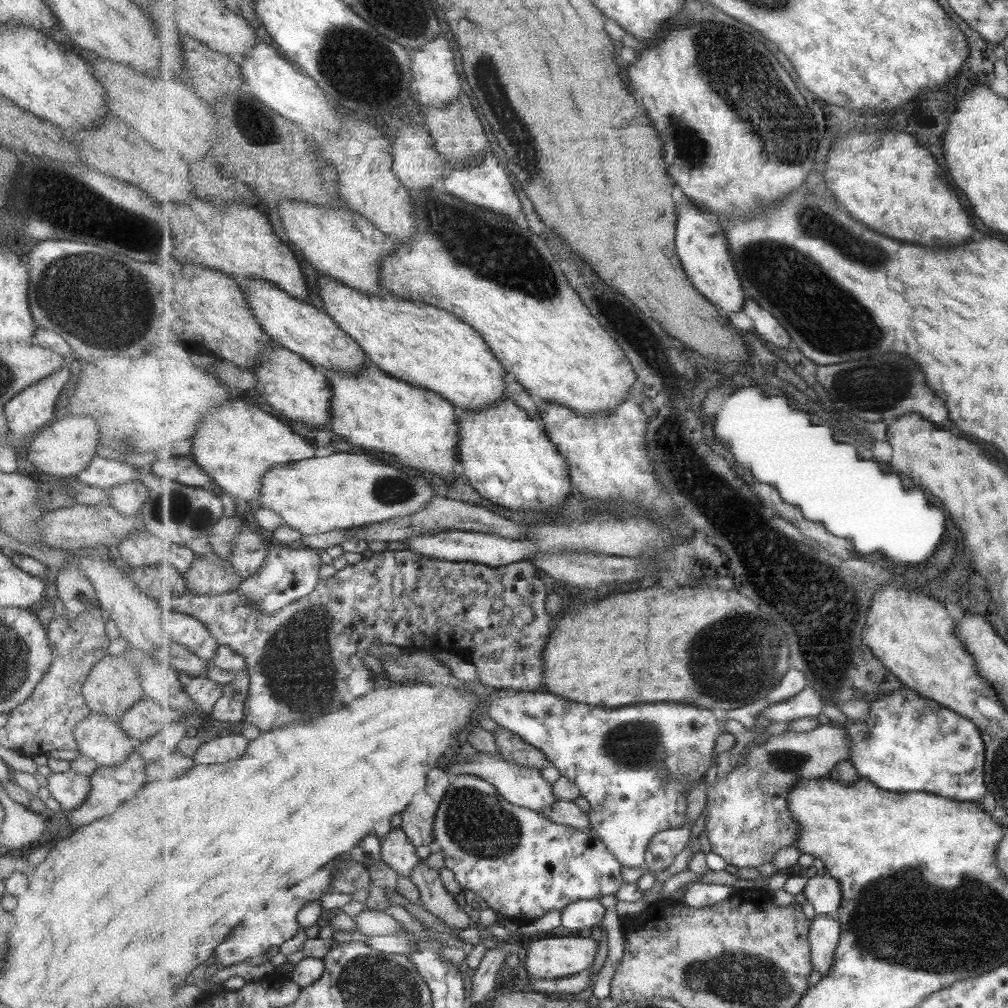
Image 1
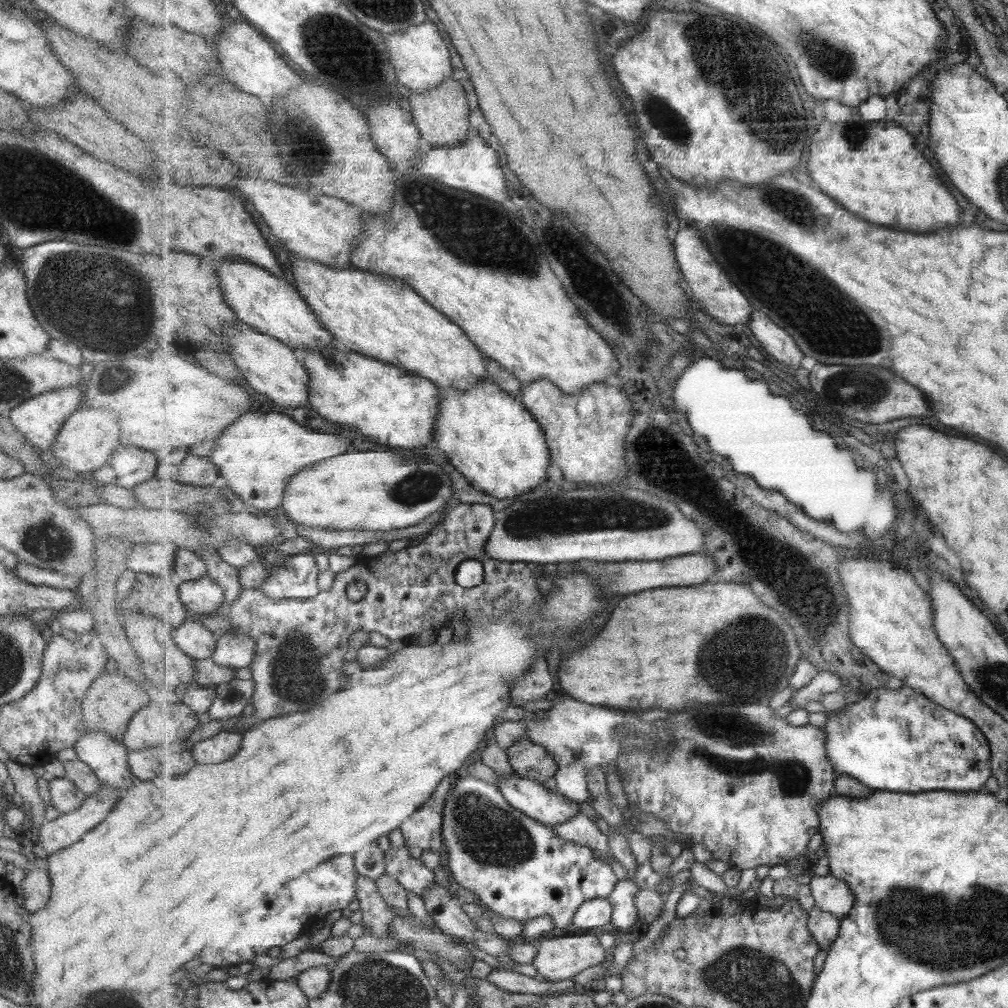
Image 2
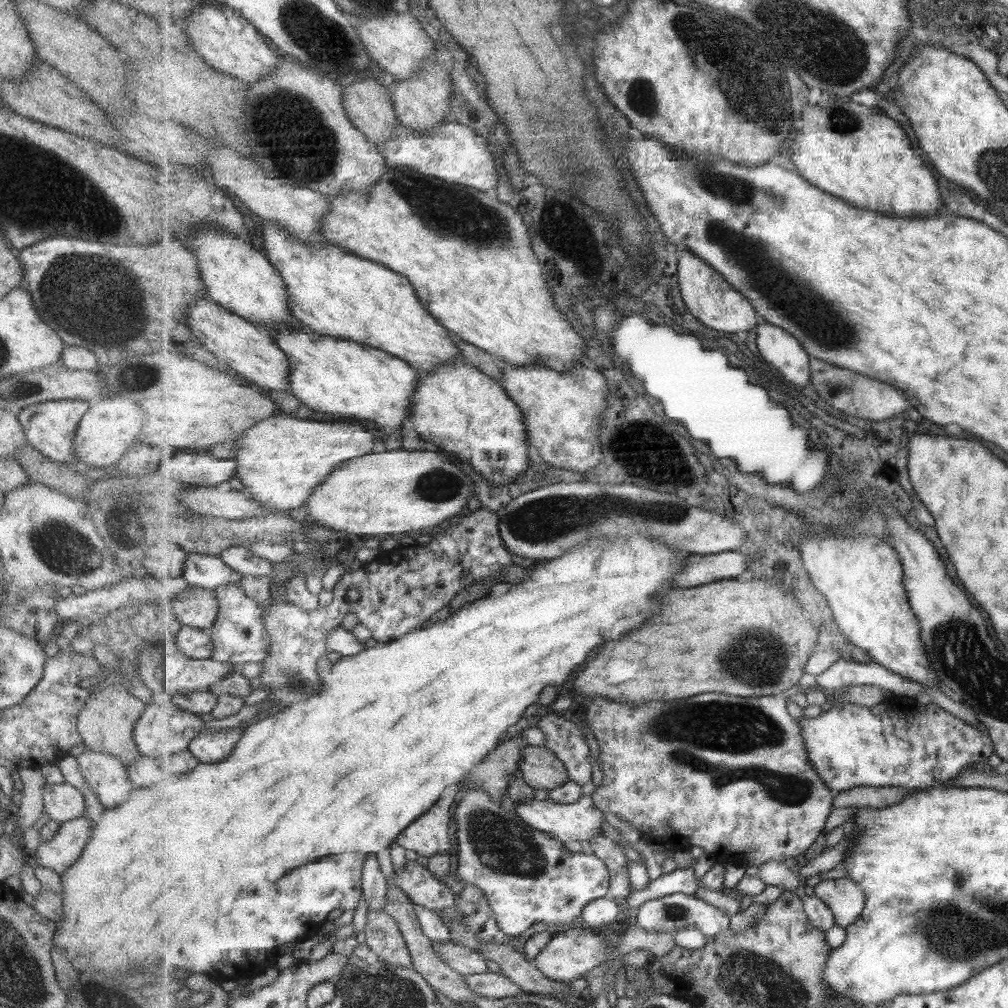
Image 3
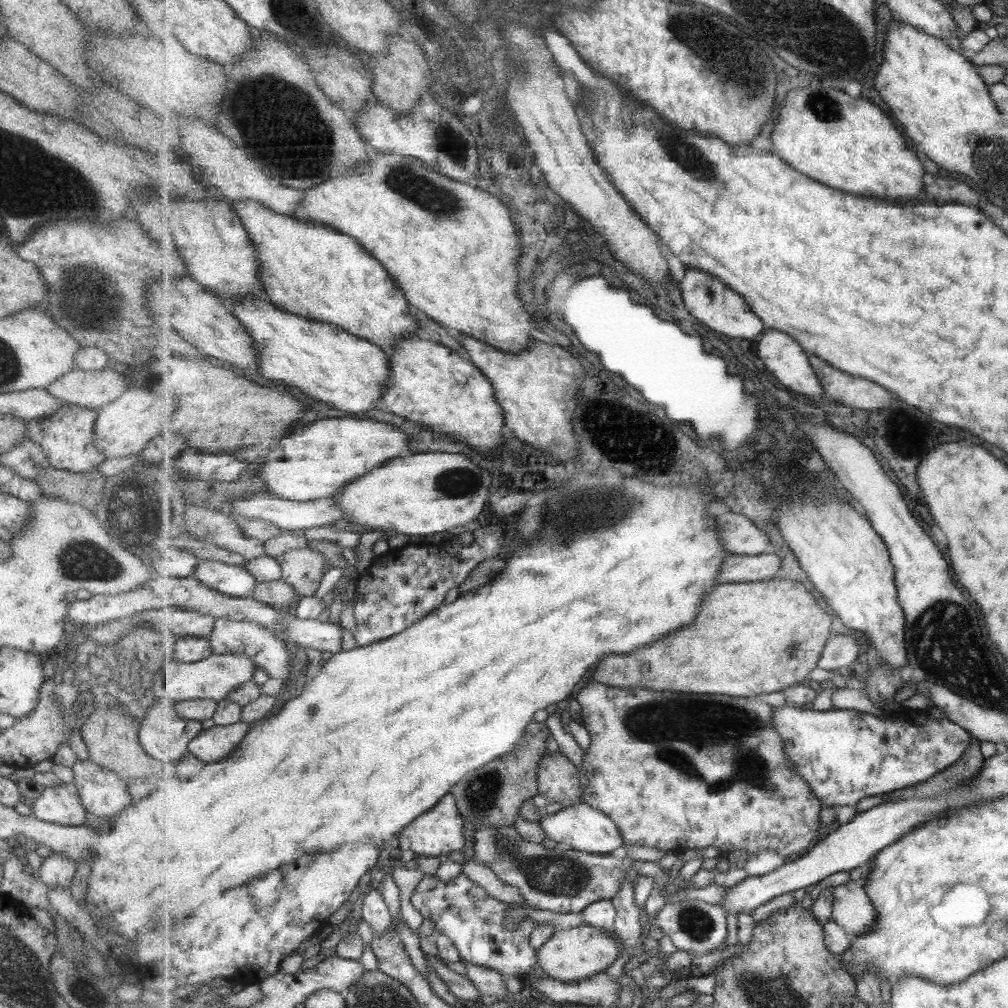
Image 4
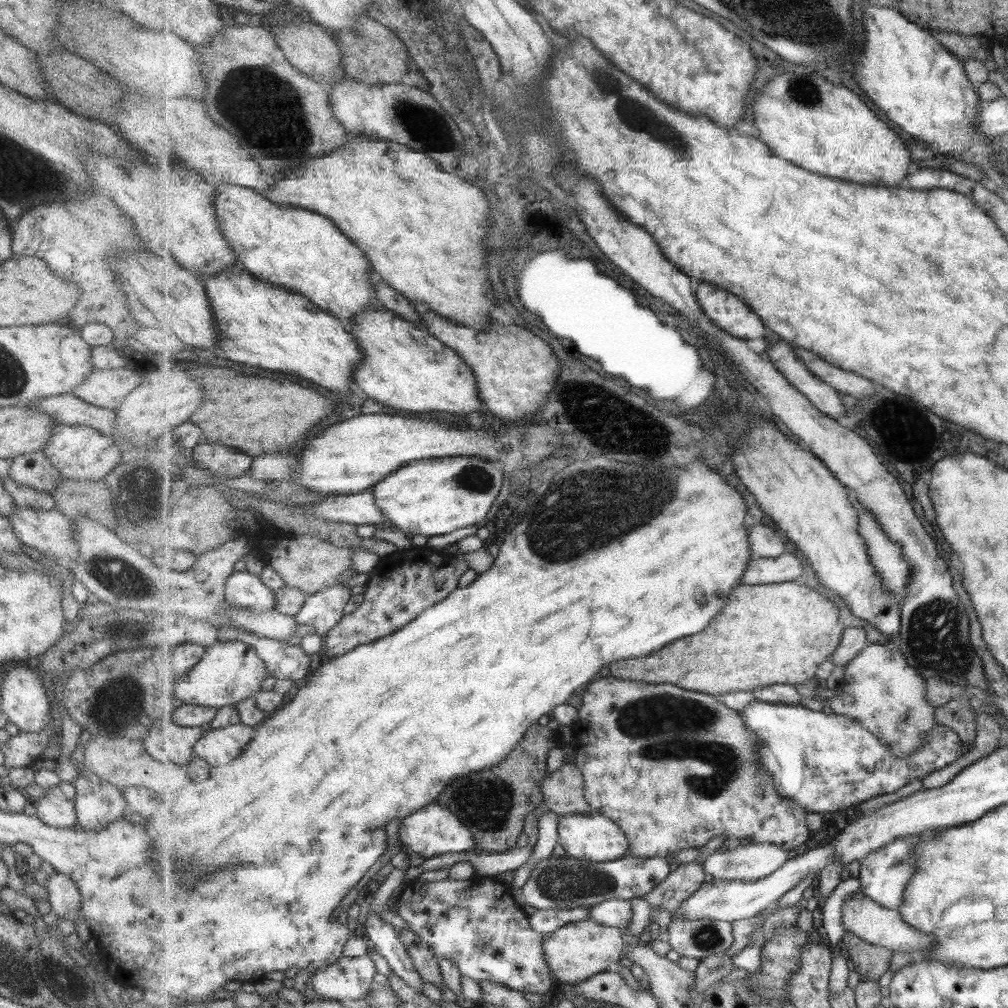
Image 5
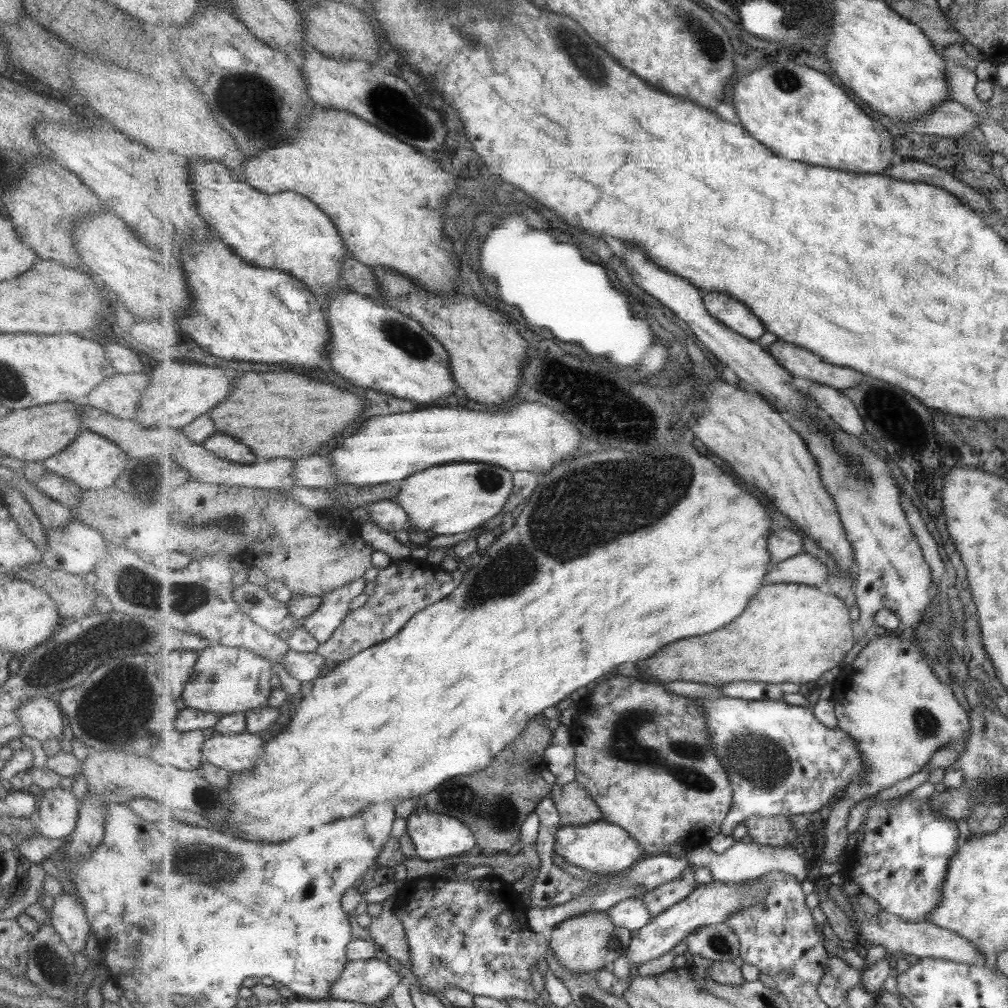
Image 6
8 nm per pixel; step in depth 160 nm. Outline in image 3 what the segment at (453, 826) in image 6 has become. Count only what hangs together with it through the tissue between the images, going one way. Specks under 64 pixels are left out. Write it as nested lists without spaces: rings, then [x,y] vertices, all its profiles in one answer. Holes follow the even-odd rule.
[[[461,784],[449,785],[441,799],[430,811],[421,815],[419,819],[410,824],[397,838],[397,842],[404,848],[414,850],[419,856],[432,857],[439,853],[445,853],[451,848],[451,820],[453,820],[453,807],[455,806],[455,796],[462,788]]]

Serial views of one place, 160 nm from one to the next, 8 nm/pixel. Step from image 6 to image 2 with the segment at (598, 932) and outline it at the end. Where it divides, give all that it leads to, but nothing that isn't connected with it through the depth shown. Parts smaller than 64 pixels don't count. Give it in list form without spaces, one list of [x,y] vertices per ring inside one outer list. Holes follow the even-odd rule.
[[[566,933],[561,936],[551,934],[538,941],[538,945],[537,956],[531,963],[540,977],[547,981],[573,979],[573,976],[577,976],[579,972],[601,964],[610,955],[610,950],[603,948],[599,938],[593,934],[574,935]]]

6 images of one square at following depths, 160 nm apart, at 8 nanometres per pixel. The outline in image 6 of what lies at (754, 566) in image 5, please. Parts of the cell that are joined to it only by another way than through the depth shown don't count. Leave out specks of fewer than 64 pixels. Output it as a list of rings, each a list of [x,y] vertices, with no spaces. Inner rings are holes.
[[[801,553],[777,566],[772,564],[765,576],[764,585],[796,583],[818,587],[826,584],[827,577],[827,568],[823,563],[809,554]]]

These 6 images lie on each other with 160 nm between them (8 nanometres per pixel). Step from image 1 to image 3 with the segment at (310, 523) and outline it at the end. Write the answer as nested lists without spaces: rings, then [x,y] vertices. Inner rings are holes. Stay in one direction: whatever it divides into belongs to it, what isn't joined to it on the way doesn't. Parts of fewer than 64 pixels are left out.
[[[379,448],[376,452],[348,460],[346,463],[341,463],[338,467],[335,467],[335,470],[325,477],[324,483],[319,484],[318,487],[315,487],[310,492],[304,505],[307,507],[309,515],[313,517],[317,524],[324,525],[333,531],[340,531],[343,535],[350,533],[379,537],[380,535],[403,534],[404,532],[423,530],[424,528],[429,532],[433,527],[443,523],[445,520],[453,516],[459,517],[461,510],[463,510],[463,507],[467,504],[467,498],[473,495],[472,488],[474,487],[474,482],[470,474],[468,469],[462,467],[457,461],[449,460],[447,456],[441,456],[441,454],[437,454],[437,452],[417,452],[417,450],[415,450],[415,452],[407,452],[407,450]]]

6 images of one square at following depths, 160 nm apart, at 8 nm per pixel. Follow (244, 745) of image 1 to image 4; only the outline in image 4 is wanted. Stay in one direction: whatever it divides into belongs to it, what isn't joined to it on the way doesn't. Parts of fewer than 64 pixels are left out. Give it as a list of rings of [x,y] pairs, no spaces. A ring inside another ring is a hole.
[[[241,721],[227,726],[215,724],[194,738],[188,749],[206,764],[229,758],[252,726]]]

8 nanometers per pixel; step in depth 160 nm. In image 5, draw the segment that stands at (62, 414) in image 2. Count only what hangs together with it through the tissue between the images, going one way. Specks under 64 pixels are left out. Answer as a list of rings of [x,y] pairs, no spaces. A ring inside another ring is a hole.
[[[55,423],[42,446],[45,456],[57,469],[61,477],[80,481],[92,481],[105,477],[120,462],[122,447],[115,438],[104,435],[95,427],[89,425],[72,424],[71,426]]]

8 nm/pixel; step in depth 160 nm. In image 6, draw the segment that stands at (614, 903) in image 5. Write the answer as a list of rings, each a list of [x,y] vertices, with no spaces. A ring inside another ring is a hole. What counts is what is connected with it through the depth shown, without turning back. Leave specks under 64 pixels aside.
[[[643,896],[627,897],[613,905],[607,912],[613,924],[633,932],[646,927],[652,919]]]

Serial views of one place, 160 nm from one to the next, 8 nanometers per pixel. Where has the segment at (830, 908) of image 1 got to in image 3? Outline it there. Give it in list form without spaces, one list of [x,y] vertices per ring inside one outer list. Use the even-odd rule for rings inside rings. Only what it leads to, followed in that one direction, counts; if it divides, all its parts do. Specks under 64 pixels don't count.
[[[845,876],[840,879],[815,880],[813,884],[815,895],[824,900],[835,913],[837,925],[846,927],[859,920],[866,907],[866,894],[852,878]]]

